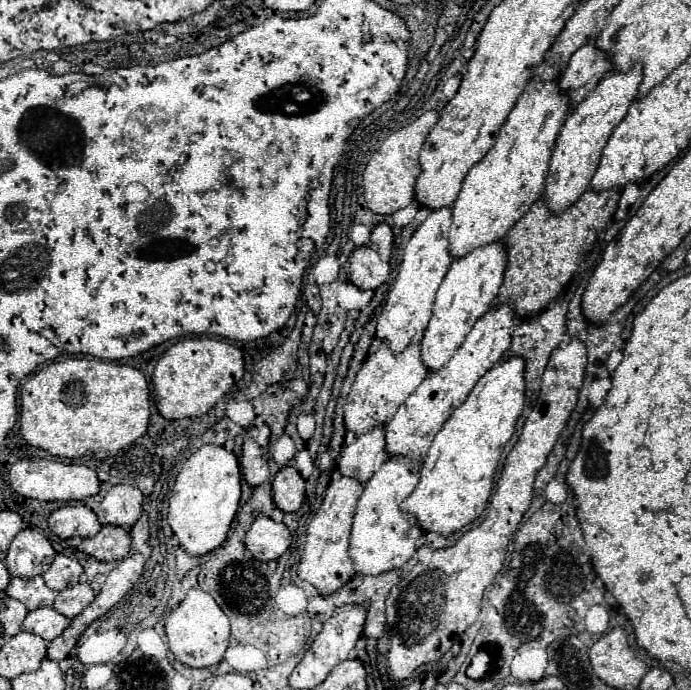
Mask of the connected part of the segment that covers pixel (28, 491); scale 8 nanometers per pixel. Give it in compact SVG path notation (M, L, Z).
M19 459L9 473L11 487L31 499L55 499L55 501L79 501L100 491L101 481L93 469L77 463L63 463L55 459Z

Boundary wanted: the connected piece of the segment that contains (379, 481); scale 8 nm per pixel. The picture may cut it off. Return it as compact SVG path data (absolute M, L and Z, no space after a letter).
M391 457L387 463L365 483L363 495L357 503L353 529L349 539L349 557L359 575L381 575L401 569L415 555L415 541L421 529L415 521L399 509L399 503L409 497L419 483L419 463L407 457Z

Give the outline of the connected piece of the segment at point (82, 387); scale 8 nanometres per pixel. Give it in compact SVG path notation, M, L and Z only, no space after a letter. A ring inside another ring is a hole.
M89 355L58 359L29 375L21 385L21 435L27 443L57 457L71 459L95 452L115 455L125 445L137 441L149 426L149 393L145 376L129 365L118 361L101 361Z

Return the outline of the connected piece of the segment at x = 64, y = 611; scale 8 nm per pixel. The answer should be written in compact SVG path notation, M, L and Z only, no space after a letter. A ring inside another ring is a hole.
M77 583L73 587L67 587L65 591L57 593L57 599L53 603L53 609L65 617L75 617L79 615L91 601L95 599L95 591L91 589L91 585L85 583Z

